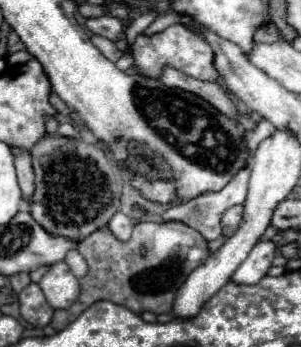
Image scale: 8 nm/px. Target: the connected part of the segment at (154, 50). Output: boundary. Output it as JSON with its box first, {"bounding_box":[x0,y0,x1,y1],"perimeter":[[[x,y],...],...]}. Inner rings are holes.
{"bounding_box":[131,24,219,80],"perimeter":[[[173,24],[155,36],[143,36],[143,34],[137,36],[135,44],[131,46],[131,52],[135,56],[135,66],[141,70],[141,74],[145,74],[149,78],[159,78],[159,72],[163,66],[173,66],[173,68],[181,70],[183,74],[197,78],[197,80],[217,80],[219,78],[219,74],[213,66],[211,46],[195,32],[187,30],[183,24]]]}

